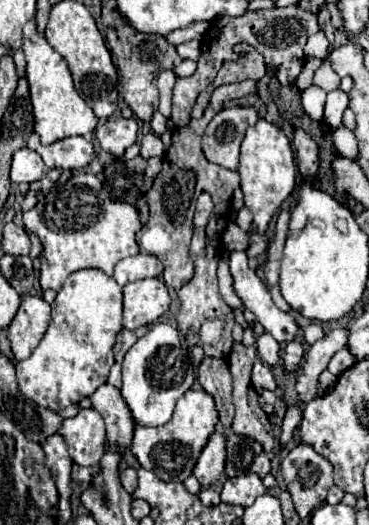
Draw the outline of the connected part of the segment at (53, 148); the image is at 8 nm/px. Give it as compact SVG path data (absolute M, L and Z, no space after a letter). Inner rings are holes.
M32 133L28 137L28 149L38 151L44 163L56 169L82 169L94 157L92 143L84 137L66 137L52 145L42 145L40 137Z

